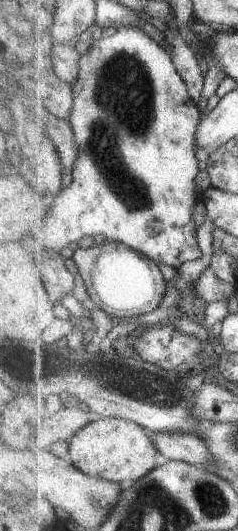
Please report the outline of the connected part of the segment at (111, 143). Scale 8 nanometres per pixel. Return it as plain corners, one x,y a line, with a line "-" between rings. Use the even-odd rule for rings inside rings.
122,27
110,37
96,37
90,44
81,56
80,75
73,83
73,110
69,119
80,155
41,230
35,225
25,243
32,250
68,254
80,239
101,235
178,271
184,263
202,258
192,213
196,201
203,201
203,193
196,191
196,177
201,171
196,159
196,139
204,114
197,101
188,95
171,53
146,31

